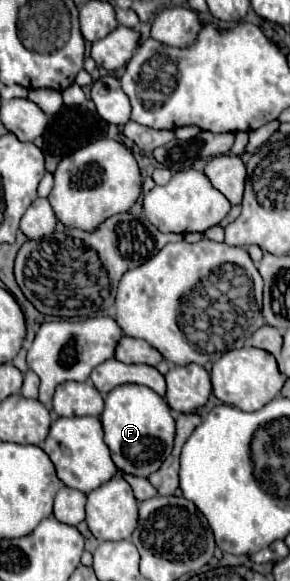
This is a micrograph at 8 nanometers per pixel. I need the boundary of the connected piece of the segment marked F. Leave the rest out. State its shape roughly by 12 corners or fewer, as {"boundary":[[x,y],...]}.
{"boundary":[[146,385],[104,399],[104,442],[150,477],[174,447],[168,403]]}

